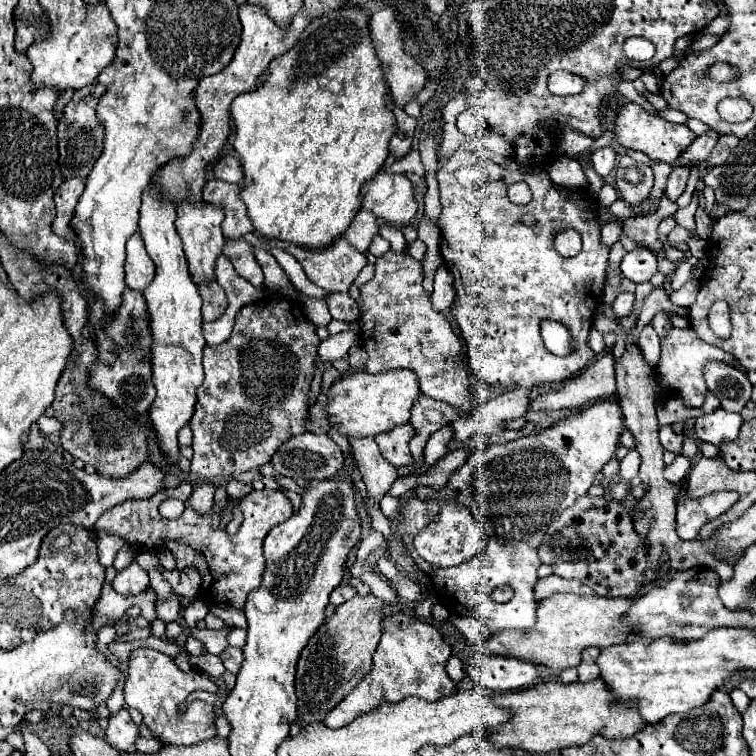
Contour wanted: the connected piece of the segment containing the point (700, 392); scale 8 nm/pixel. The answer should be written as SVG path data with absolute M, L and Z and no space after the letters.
M674 328L664 340L662 340L662 356L660 356L660 362L656 366L656 372L666 378L666 384L672 392L682 392L682 398L684 398L684 404L686 406L694 406L694 408L700 408L702 402L704 402L704 396L706 396L706 382L704 382L704 376L702 376L702 366L708 362L708 360L722 360L726 364L734 364L734 356L708 344L708 342L702 342L698 338L698 334L692 330L692 328Z

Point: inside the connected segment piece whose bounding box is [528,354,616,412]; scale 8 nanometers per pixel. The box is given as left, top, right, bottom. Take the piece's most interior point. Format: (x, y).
(597, 380)

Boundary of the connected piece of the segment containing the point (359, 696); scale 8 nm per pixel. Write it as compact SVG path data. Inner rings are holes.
M398 612L384 620L382 640L376 654L372 656L372 670L362 678L362 682L332 710L328 712L324 724L328 728L342 728L360 716L364 710L376 710L382 704L396 704L408 696L422 700L440 700L458 692L456 684L446 674L446 662L452 650L444 642L440 630L424 620L418 620L412 614Z

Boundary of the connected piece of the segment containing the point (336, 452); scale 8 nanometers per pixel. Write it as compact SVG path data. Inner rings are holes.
M300 434L300 436L292 436L288 442L284 442L276 454L270 460L270 466L274 466L274 470L280 476L288 476L292 480L324 480L324 478L332 478L336 476L342 468L344 468L344 458L340 448L332 442L332 438L328 434Z

